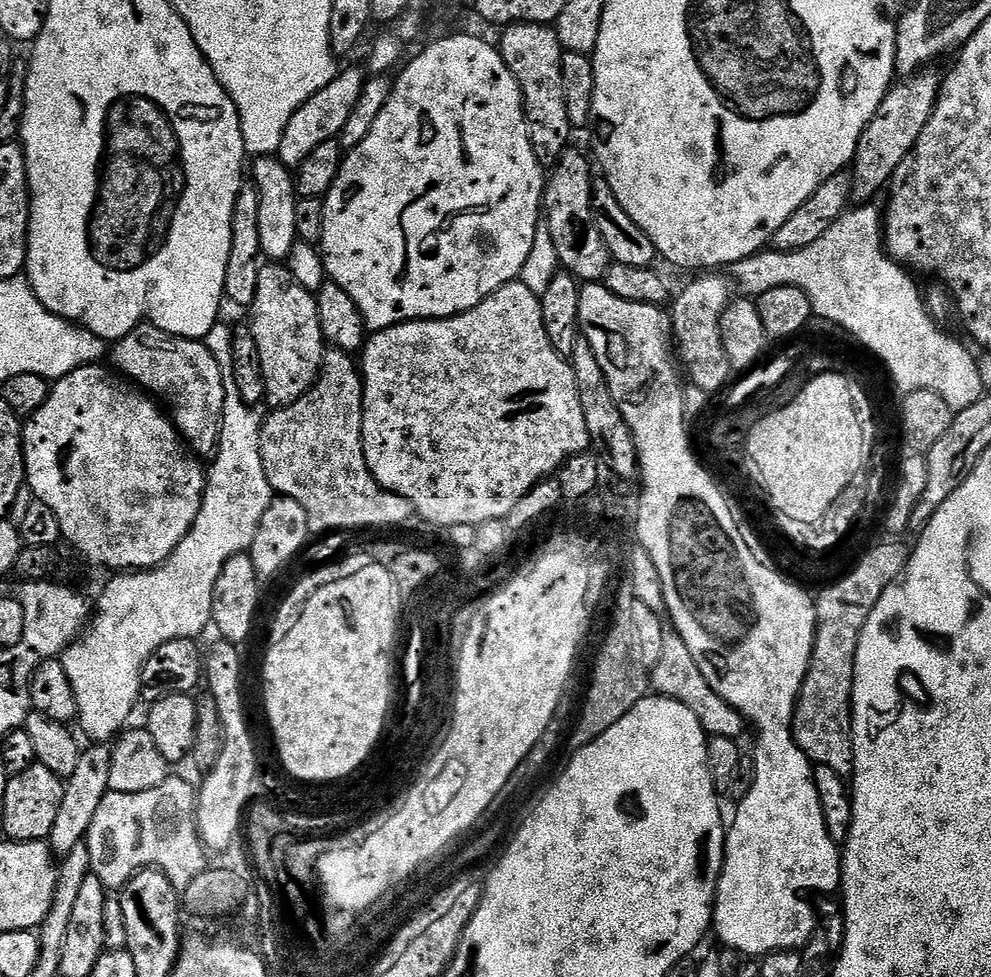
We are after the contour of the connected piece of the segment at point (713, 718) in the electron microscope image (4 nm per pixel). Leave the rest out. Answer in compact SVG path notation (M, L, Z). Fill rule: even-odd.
M671 626L665 627L662 634L662 658L658 658L658 662L650 670L650 684L659 695L682 702L686 710L691 710L708 736L725 736L736 740L746 729L744 717L712 689L706 678L702 678L702 670L698 670L694 654L690 654L686 642L682 642L682 638Z

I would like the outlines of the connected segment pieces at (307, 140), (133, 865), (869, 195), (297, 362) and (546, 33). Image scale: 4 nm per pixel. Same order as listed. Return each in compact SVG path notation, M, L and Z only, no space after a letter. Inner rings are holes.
M352 68L349 72L341 71L318 94L310 97L306 103L286 122L286 130L282 130L282 142L278 142L278 150L275 155L286 167L290 169L299 168L302 161L310 158L310 153L316 147L322 146L322 142L335 140L339 137L342 126L346 126L346 118L350 118L350 110L358 102L358 98L364 89L365 73Z
M176 774L169 775L167 780L154 786L154 790L142 790L138 794L122 794L109 790L106 798L102 798L102 802L98 805L94 822L90 822L88 831L86 843L90 850L92 875L102 881L105 888L120 890L135 872L140 872L143 868L156 868L162 874L166 874L166 878L170 878L170 882L178 890L190 886L190 882L198 874L202 874L210 864L209 853L200 840L200 831L196 825L197 795L197 789L191 788Z
M932 66L922 68L913 76L897 81L880 103L880 111L867 124L859 138L850 172L852 186L849 199L855 205L871 203L871 199L891 183L898 166L916 145L922 130L926 130L926 122L930 122L930 114L936 105L942 83L941 73L936 73L934 69Z
M268 262L258 274L258 294L254 294L250 315L254 342L258 342L258 354L262 357L267 407L275 410L290 406L311 390L324 361L326 345L318 322L316 297L306 286L294 282L294 274L283 263Z
M510 24L503 29L498 51L506 66L520 83L524 99L524 117L528 123L530 146L534 146L534 158L545 170L555 168L562 154L569 151L574 135L566 108L562 88L562 60L564 49L556 37L555 27L547 24Z

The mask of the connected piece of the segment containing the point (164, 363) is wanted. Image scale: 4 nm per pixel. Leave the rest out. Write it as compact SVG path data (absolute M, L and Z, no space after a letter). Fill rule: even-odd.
M145 322L115 341L110 356L111 352L115 371L121 377L163 402L166 408L168 403L170 419L189 449L200 458L215 457L216 447L220 445L220 427L224 424L226 390L224 375L207 343L172 336Z

